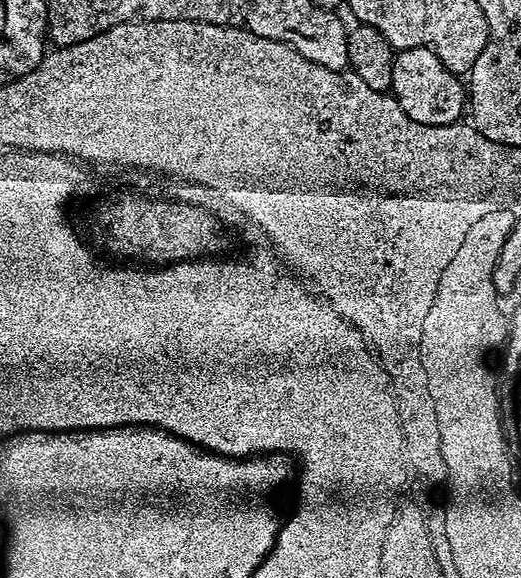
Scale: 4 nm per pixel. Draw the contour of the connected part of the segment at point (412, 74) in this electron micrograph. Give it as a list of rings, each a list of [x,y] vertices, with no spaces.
[[[411,46],[407,50],[400,50],[393,60],[393,80],[391,81],[390,93],[401,104],[405,116],[409,120],[417,120],[417,124],[429,124],[430,126],[444,126],[460,121],[464,117],[469,106],[469,90],[464,79],[453,73],[441,61],[428,46]]]

